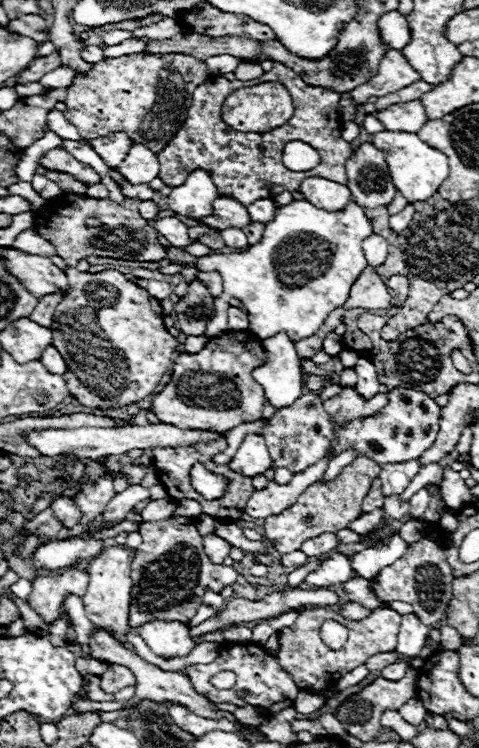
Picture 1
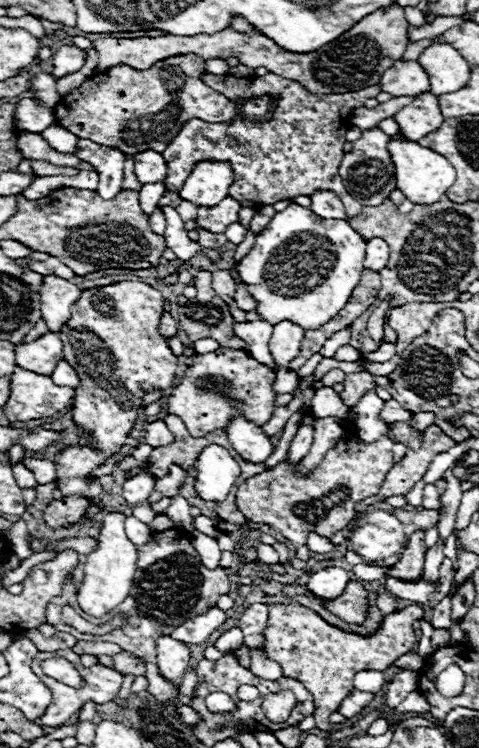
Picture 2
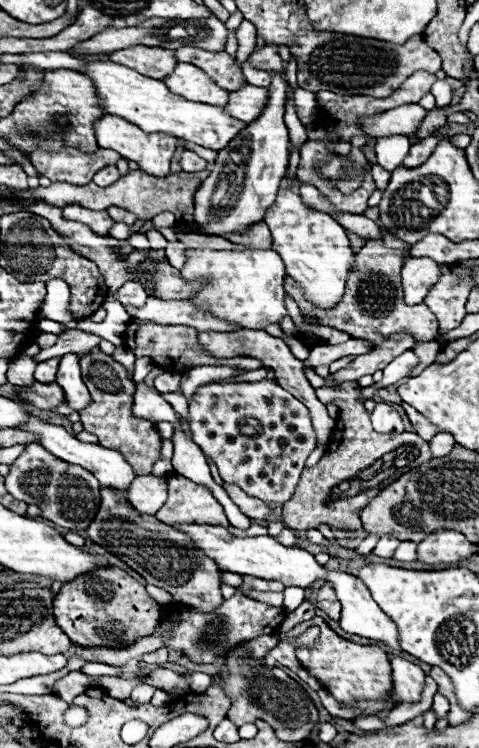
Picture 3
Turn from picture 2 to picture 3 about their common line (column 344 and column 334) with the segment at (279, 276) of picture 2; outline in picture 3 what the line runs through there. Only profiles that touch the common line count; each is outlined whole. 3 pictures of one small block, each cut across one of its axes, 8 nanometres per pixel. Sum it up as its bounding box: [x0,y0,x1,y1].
[264,190,356,308]

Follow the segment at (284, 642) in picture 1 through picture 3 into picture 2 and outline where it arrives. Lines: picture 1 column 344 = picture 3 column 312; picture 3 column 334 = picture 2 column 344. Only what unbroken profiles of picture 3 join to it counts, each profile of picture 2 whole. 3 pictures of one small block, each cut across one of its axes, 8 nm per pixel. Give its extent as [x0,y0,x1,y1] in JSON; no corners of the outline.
[264,604,426,732]

